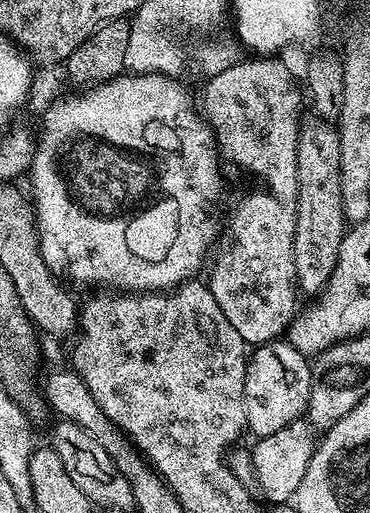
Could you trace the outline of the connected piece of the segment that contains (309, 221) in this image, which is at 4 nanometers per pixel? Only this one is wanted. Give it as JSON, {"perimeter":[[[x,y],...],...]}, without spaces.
{"perimeter":[[[306,120],[297,134],[297,214],[295,215],[295,284],[302,294],[316,295],[325,288],[347,232],[341,209],[341,139],[332,124]]]}

